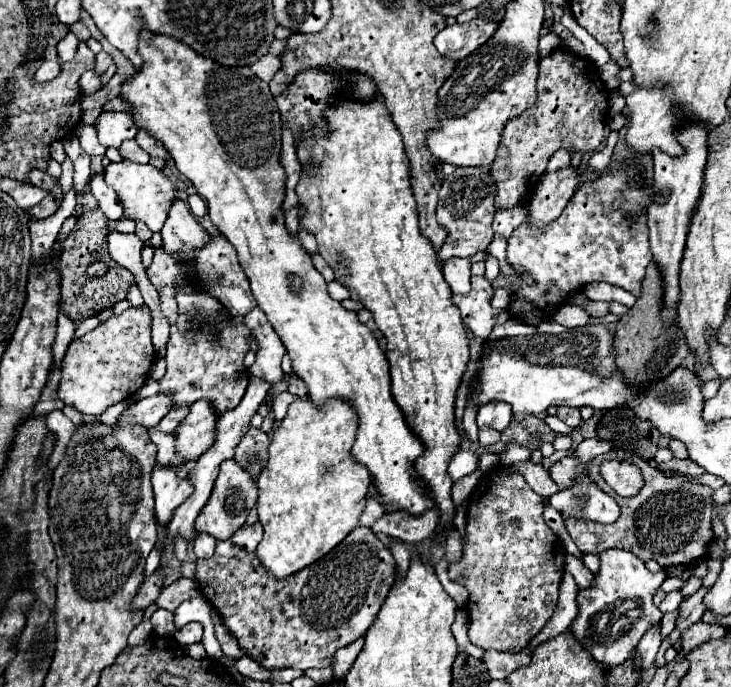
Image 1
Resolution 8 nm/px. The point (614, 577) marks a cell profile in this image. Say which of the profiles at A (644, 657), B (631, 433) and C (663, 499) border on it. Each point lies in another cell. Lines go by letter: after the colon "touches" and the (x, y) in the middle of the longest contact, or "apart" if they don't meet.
A: touches (643, 636)
B: apart
C: touches (623, 548)

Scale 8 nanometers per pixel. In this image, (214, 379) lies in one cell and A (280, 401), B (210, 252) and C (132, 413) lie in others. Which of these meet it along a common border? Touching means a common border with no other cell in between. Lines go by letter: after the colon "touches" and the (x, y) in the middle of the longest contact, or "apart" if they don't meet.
A: apart
B: touches (208, 295)
C: touches (167, 398)

